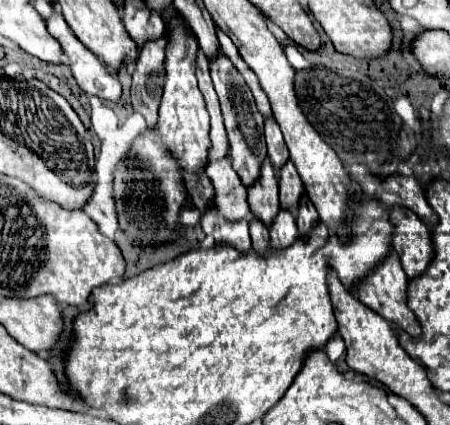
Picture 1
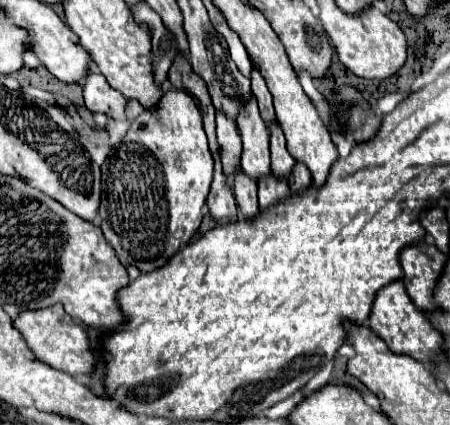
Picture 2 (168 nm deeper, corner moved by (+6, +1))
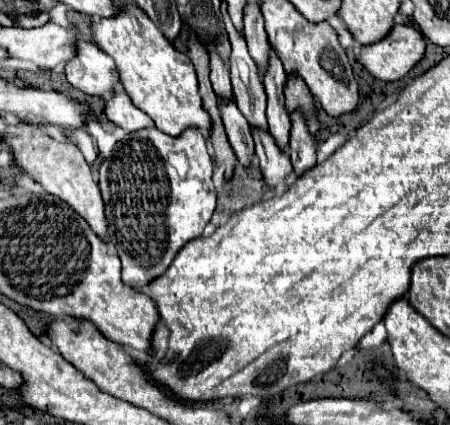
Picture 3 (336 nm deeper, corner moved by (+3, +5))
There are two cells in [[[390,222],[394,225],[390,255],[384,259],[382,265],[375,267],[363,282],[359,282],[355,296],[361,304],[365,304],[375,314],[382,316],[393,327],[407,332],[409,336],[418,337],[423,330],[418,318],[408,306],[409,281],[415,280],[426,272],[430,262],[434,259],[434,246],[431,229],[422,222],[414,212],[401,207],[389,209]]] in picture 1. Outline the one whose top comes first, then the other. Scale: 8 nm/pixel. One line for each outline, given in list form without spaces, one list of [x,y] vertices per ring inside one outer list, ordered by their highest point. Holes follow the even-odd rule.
[[[401,207],[389,209],[390,222],[394,225],[391,247],[396,251],[402,269],[409,281],[426,272],[434,259],[431,229],[414,212]]]
[[[392,250],[390,255],[384,259],[382,265],[375,267],[363,282],[359,282],[355,290],[355,296],[361,304],[365,304],[375,314],[381,315],[393,327],[400,327],[409,336],[418,337],[423,330],[421,324],[418,323],[418,318],[408,306],[408,286],[409,279],[402,269],[400,257],[398,257],[396,251]]]

